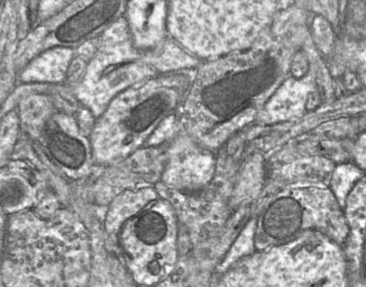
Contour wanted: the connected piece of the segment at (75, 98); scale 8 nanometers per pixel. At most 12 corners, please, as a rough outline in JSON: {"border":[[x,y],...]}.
{"border":[[126,17],[99,36],[72,92],[58,84],[57,111],[87,107],[98,119],[120,92],[201,61],[167,36],[134,47]]}

